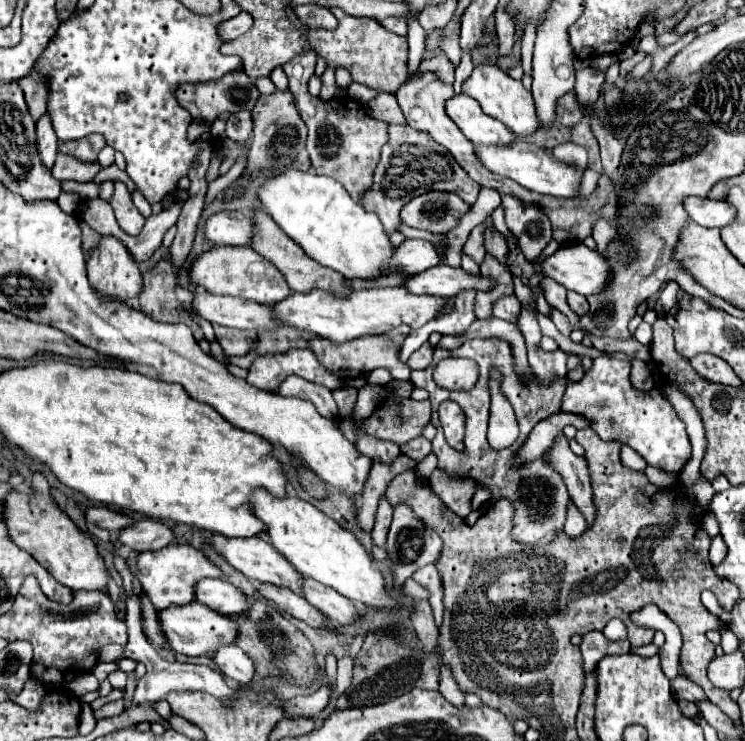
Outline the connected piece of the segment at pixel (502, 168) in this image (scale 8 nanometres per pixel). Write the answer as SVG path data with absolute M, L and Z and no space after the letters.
M515 140L509 146L477 146L477 144L473 144L473 150L475 150L477 160L485 168L489 168L493 174L511 178L511 180L515 180L517 184L521 184L527 190L533 190L537 194L559 196L559 198L577 196L583 172L579 172L571 164L561 164L561 162L553 160L551 152L547 152L543 148L537 148L537 146L527 144L523 140Z

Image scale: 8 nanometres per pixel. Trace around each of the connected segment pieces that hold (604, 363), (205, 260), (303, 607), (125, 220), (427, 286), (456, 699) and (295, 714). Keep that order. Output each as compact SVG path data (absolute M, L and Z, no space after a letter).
M595 358L593 366L585 370L581 380L567 380L561 404L561 410L583 414L595 422L593 428L602 440L629 444L649 466L661 468L669 474L679 474L691 458L691 442L685 432L685 424L677 418L673 406L659 390L643 394L631 388L627 360Z
M217 246L203 252L193 260L189 268L189 280L211 294L239 296L239 298L257 300L263 304L279 302L281 298L287 298L291 292L285 282L285 276L249 246Z
M259 584L257 590L263 598L275 602L281 610L285 610L287 614L307 622L309 626L315 626L315 628L325 628L327 626L325 616L317 608L313 608L303 596L299 598L299 594L289 592L283 586L269 586L269 584Z
M115 182L115 194L111 198L111 206L115 210L115 216L117 216L117 222L119 226L131 234L131 236L137 236L141 230L143 230L143 224L145 224L145 218L141 216L141 212L135 208L133 200L131 200L131 192L127 190L127 186L123 182Z
M441 264L423 270L421 274L409 274L403 286L411 294L433 294L433 296L451 298L465 288L489 290L493 284L487 278L473 278L461 268L451 268L447 264Z
M441 668L441 686L439 686L439 692L445 696L447 702L451 702L453 706L457 708L463 708L465 706L465 696L463 692L455 686L455 680L449 672L449 668Z
M321 684L319 690L315 690L311 696L305 698L293 698L289 702L283 702L285 714L291 718L313 718L315 714L319 714L331 700L331 686L329 684Z

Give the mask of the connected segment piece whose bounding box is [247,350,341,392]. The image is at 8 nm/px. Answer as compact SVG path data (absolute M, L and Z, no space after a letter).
M287 350L277 356L259 356L249 368L247 382L259 390L275 392L275 388L291 374L327 386L329 390L341 386L341 380L327 372L311 350Z

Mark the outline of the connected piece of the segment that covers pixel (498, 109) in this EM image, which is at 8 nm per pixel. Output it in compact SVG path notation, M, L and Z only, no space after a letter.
M479 64L475 66L473 74L463 82L463 94L475 98L483 112L501 120L511 132L525 136L531 134L539 124L537 124L537 116L535 116L535 102L529 90L523 88L521 80L513 80L509 74L505 74L499 66L495 64Z

